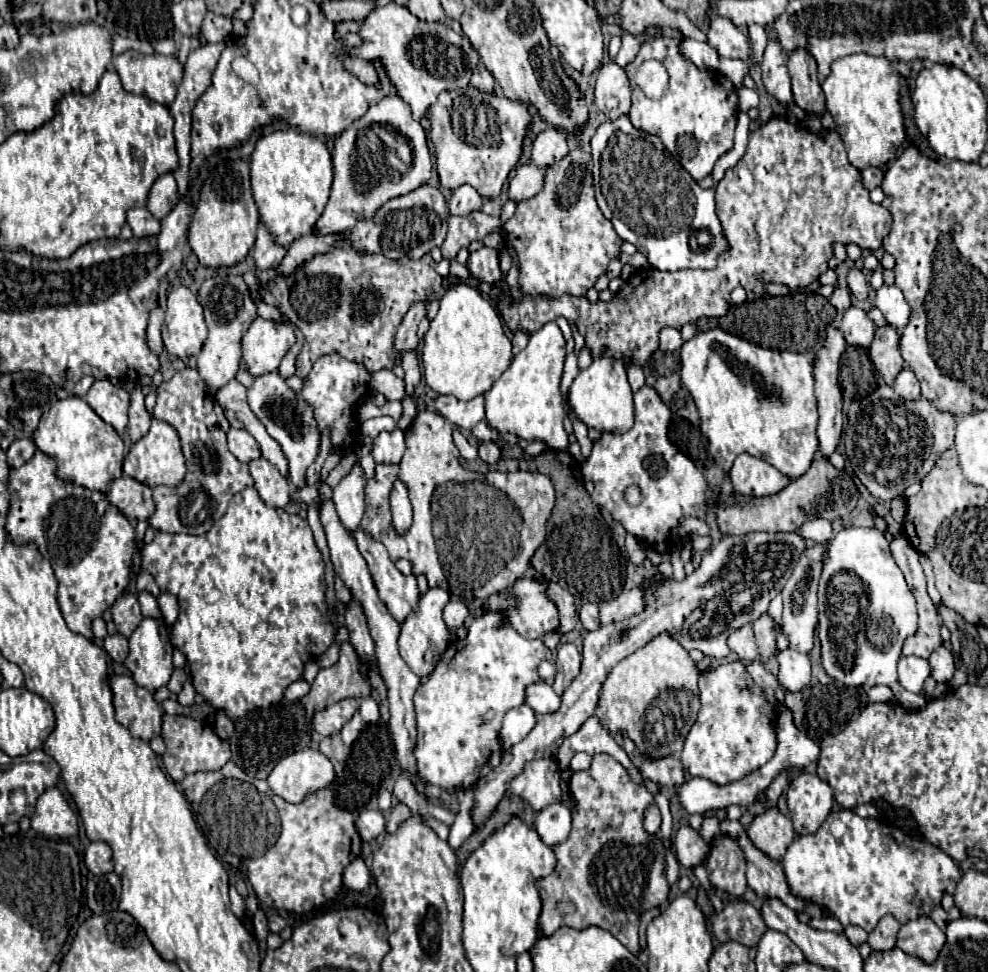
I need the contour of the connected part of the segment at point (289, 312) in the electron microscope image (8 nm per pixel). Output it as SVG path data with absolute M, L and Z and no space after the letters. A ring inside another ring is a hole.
M347 235L335 241L335 247L327 253L319 253L313 259L299 265L291 275L279 275L277 269L257 269L257 279L265 285L265 299L273 303L279 311L287 315L291 323L295 323L303 333L303 347L297 355L297 377L307 377L311 365L329 353L339 353L341 357L361 363L367 373L375 373L381 369L391 369L399 363L399 357L393 355L393 337L403 321L407 309L415 301L425 301L433 291L441 291L441 275L435 271L435 261L427 253L419 261L411 257L403 257L403 261L393 261L375 253L359 253L353 249Z

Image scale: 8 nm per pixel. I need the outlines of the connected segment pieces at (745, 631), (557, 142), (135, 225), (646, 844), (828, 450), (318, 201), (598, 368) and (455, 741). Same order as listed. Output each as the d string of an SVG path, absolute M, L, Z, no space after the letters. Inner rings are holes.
M745 625L739 631L731 633L727 643L729 643L731 651L735 651L739 655L739 659L755 659L755 661L759 661L759 651L757 651L755 639L753 639L751 625Z
M549 127L537 135L531 147L531 161L541 167L549 167L561 161L569 153L567 135L561 129Z
M145 207L129 209L127 211L127 223L133 229L135 237L153 237L161 229L161 221L155 219Z
M607 753L593 755L593 763L587 771L575 771L571 775L571 793L577 801L573 811L573 831L567 841L553 847L557 857L557 867L551 875L537 881L537 889L543 901L543 911L539 917L539 929L543 935L555 933L559 927L587 929L591 925L607 929L615 939L619 939L631 953L639 953L639 917L643 911L659 907L667 901L669 885L665 879L665 849L657 835L649 835L643 829L643 811L653 803L653 795L639 783L635 783L625 767ZM559 901L571 901L575 911L571 915L559 913Z
M829 325L821 347L815 349L813 357L813 373L815 373L815 395L819 401L819 427L817 427L817 439L819 439L819 453L823 457L831 457L841 441L841 431L843 431L843 413L841 413L841 387L837 381L839 375L839 359L845 351L845 339L843 333L835 327Z
M297 127L263 135L251 155L251 187L261 221L269 227L279 245L291 245L297 237L309 235L321 217L333 181L333 163L325 139L301 133Z
M609 357L595 359L589 369L579 371L579 375L575 377L565 395L565 403L569 405L575 419L583 421L589 429L607 431L607 433L629 431L633 425L633 395L629 391L623 361L615 361Z
M485 613L483 617L475 619L471 625L469 625L469 633L465 637L465 643L453 643L449 645L449 649L445 651L445 655L439 659L435 671L431 673L429 681L417 689L415 697L413 697L413 703L415 703L415 715L417 715L417 743L415 743L415 749L413 749L413 755L415 755L415 761L417 761L417 771L411 773L411 771L405 771L401 769L401 775L407 777L409 781L427 781L435 787L441 787L445 791L457 791L457 789L465 789L465 787L473 787L487 771L495 769L501 761L501 741L499 741L499 731L501 731L501 721L503 721L503 715L505 711L513 709L513 707L519 707L525 703L525 689L527 685L535 683L535 681L543 681L537 673L537 665L543 661L543 659L551 659L551 651L541 643L541 639L525 639L521 637L505 619L501 613Z

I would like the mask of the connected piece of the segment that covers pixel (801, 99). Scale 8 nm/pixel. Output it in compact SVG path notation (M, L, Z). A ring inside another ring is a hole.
M797 49L791 53L787 61L787 69L791 75L791 85L793 85L791 87L793 103L801 107L805 113L821 117L825 113L825 97L817 81L815 59L807 51Z

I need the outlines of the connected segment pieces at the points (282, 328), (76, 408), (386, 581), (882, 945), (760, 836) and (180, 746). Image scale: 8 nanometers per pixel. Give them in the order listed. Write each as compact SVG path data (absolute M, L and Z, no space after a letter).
M257 317L241 341L241 363L253 375L277 371L285 353L293 347L295 333L289 325L265 321Z
M81 397L55 401L55 405L51 405L51 409L41 417L39 427L33 433L33 443L41 453L49 455L57 463L57 477L75 485L95 491L107 491L109 481L121 475L121 437L111 425L103 423L103 419Z
M361 527L353 531L353 537L359 553L369 565L379 599L387 605L387 611L393 615L393 619L403 623L419 601L415 581L397 571L395 563L389 559L389 553L381 541L367 537L367 533L363 533Z
M885 915L873 933L869 933L869 939L867 943L871 945L873 951L891 951L895 947L895 941L897 941L897 933L899 933L899 923L891 917L891 915Z
M773 807L765 815L753 819L751 827L747 829L747 837L767 857L771 857L773 861L781 861L783 853L795 839L795 831L791 819L781 815L777 807Z
M163 713L161 737L163 737L165 745L167 745L161 761L163 761L165 773L175 783L181 783L183 777L195 773L195 771L215 771L215 769L221 769L231 759L229 743L223 741L223 739L219 739L209 725L205 725L201 721L195 721L191 717Z

